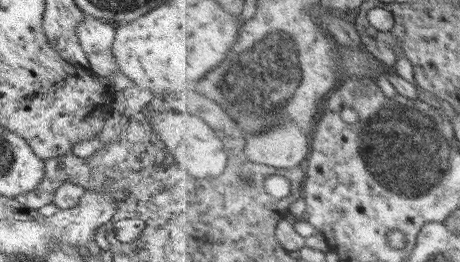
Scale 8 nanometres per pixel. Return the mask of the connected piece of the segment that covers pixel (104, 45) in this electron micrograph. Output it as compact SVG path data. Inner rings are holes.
M85 16L82 22L78 23L75 34L77 34L81 50L86 55L98 52L112 55L115 31L116 29L112 23L93 16Z

